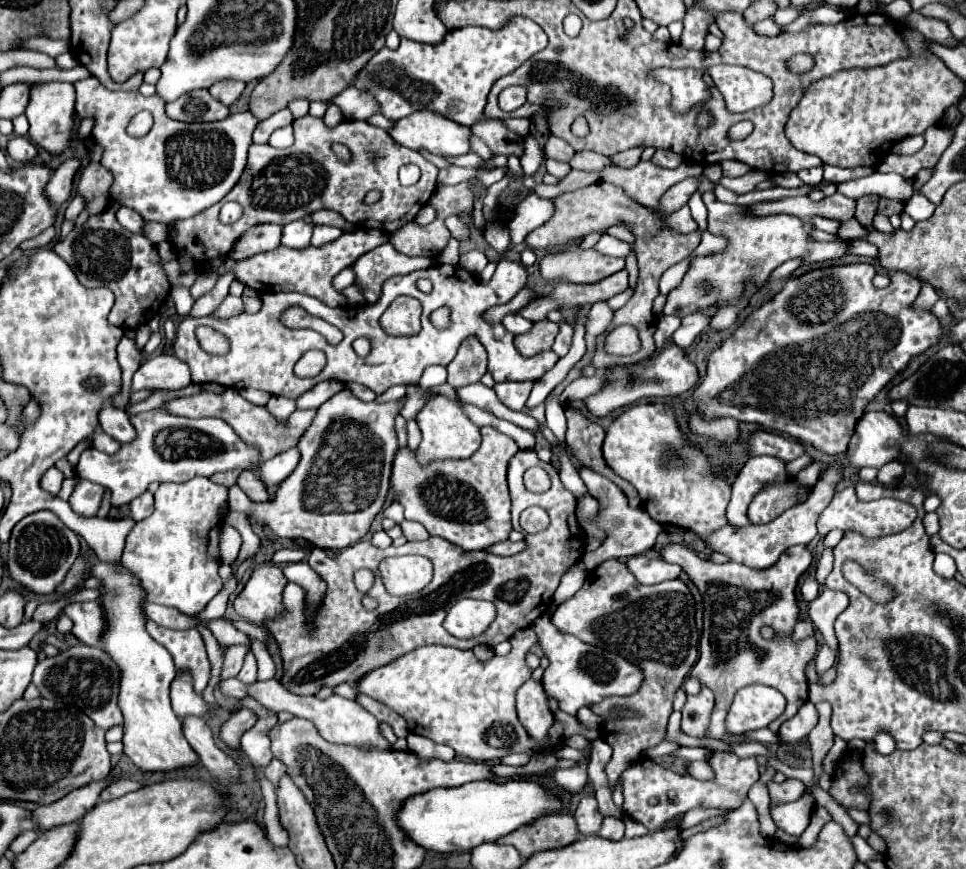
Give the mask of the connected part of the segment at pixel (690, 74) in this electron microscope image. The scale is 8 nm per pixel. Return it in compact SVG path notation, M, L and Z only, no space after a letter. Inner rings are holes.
M655 69L651 77L671 87L675 111L689 111L695 105L703 105L709 97L709 89L695 69Z

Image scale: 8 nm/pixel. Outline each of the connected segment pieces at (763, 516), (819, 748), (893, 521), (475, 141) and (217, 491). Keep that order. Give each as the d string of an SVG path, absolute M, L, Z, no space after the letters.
M787 481L783 485L765 487L757 493L749 507L751 523L769 523L773 517L781 515L785 509L797 505L809 495L807 487L801 487L797 481Z
M821 701L815 705L819 711L819 723L817 727L809 733L809 743L811 743L811 753L813 753L813 769L815 769L815 777L819 779L821 773L821 761L825 759L827 751L833 745L833 731L831 731L831 705L827 701Z
M843 489L837 491L833 501L829 503L829 507L821 513L819 521L817 521L817 529L819 535L827 535L831 529L843 529L843 531L857 531L867 539L877 539L877 537L885 537L885 535L893 535L899 533L903 529L907 529L915 519L915 507L899 501L899 499L877 499L877 501L859 501L855 495L855 489Z
M474 134L470 138L470 145L472 152L479 155L483 160L487 161L495 156L484 141Z
M207 477L159 485L153 515L135 523L121 556L123 565L141 579L149 603L171 605L187 615L197 615L221 591L219 529L223 509L227 509L227 487Z

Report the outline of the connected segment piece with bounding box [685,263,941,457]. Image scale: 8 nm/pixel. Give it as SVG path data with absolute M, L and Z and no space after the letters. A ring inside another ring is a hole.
M871 263L819 267L799 277L789 277L771 301L755 309L745 323L709 355L707 377L687 399L687 413L699 407L705 419L733 417L737 421L757 423L765 429L809 443L823 453L841 457L847 451L855 423L865 413L867 403L875 399L911 357L935 345L941 337L935 315L913 307L920 290L921 279L903 271L891 277L889 287L875 289Z

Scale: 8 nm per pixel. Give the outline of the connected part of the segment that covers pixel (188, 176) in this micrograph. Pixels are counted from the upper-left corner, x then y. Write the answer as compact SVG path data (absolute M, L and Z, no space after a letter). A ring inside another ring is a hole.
M87 77L75 83L77 89L77 103L75 111L81 119L91 117L95 119L93 139L103 145L103 159L101 165L109 169L115 177L111 185L111 197L121 201L123 205L135 209L145 221L157 221L171 225L177 219L189 219L197 213L209 209L211 205L219 203L239 181L245 163L247 163L247 149L251 145L251 133L257 127L259 119L251 111L229 115L223 121L213 123L179 123L167 117L165 101L159 95L143 97L139 91L109 91L99 83L95 77ZM147 109L153 115L153 127L145 137L129 137L127 125L139 111Z

